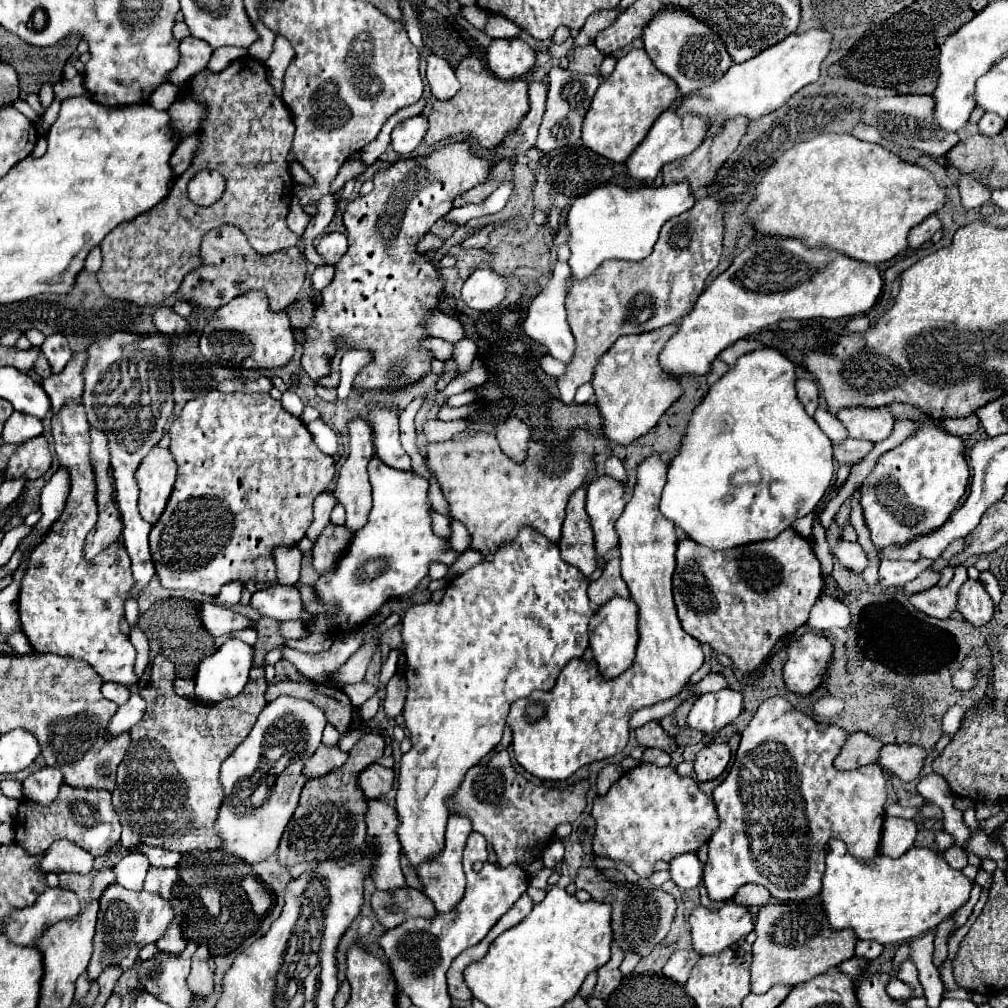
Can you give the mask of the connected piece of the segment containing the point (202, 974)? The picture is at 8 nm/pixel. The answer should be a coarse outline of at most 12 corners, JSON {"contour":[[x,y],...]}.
{"contour":[[199,945],[191,957],[189,987],[199,997],[215,989],[209,949]]}

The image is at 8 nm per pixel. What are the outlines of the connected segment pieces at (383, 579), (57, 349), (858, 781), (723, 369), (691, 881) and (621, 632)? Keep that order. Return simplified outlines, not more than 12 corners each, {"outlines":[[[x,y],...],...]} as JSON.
{"outlines":[[[373,457],[373,509],[313,585],[337,631],[405,597],[457,553],[429,481]],[[59,333],[41,345],[53,373],[61,373],[73,351]],[[763,701],[713,791],[709,899],[821,891],[827,843],[871,861],[879,765]],[[718,358],[713,361],[707,375],[710,387],[727,373],[728,365]],[[695,853],[679,855],[669,865],[677,887],[699,885],[703,865]],[[613,597],[589,623],[599,673],[613,679],[635,661],[637,605]]]}

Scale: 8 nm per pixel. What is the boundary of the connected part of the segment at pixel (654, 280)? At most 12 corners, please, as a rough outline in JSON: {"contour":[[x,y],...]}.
{"contour":[[701,197],[651,257],[573,281],[573,403],[621,337],[691,313],[723,251],[723,207]]}

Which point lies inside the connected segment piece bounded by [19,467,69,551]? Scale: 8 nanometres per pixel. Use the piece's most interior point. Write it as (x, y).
(54, 495)

